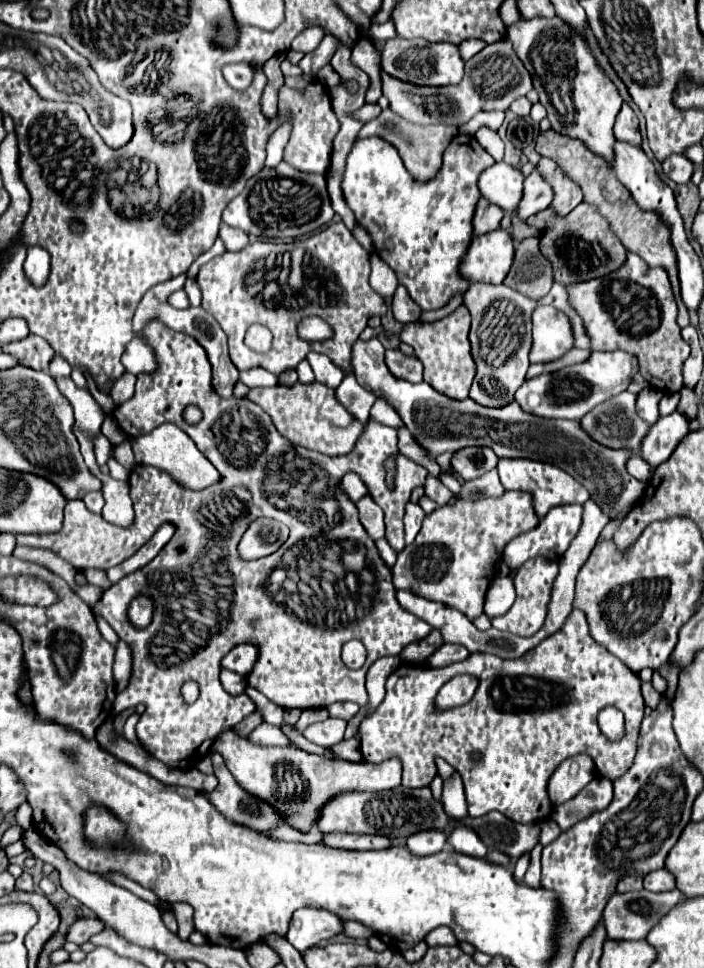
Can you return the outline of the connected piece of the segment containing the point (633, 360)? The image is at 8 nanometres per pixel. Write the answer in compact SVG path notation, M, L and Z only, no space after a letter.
M593 351L587 363L579 367L565 367L557 373L539 375L535 379L527 379L519 391L515 393L515 401L525 413L533 413L545 419L581 419L595 405L623 393L633 375L639 371L637 357L625 351Z

